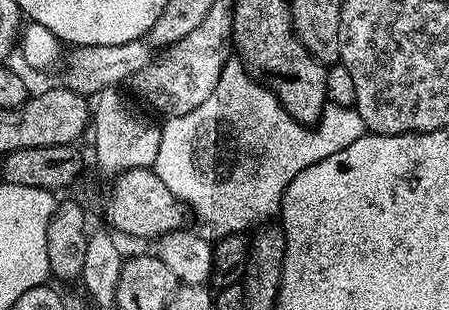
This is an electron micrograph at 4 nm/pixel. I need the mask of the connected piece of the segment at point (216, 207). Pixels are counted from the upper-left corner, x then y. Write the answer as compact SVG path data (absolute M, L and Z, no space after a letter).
M237 58L226 61L212 94L196 110L183 117L169 117L165 122L167 124L161 125L160 150L152 167L160 182L164 182L180 202L190 200L191 210L198 215L199 222L206 227L205 235L210 238L242 234L247 231L245 228L253 229L269 221L266 220L269 216L277 217L282 211L284 190L300 170L308 170L308 166L367 135L366 124L355 107L327 103L316 126L296 123L269 88L251 76Z

